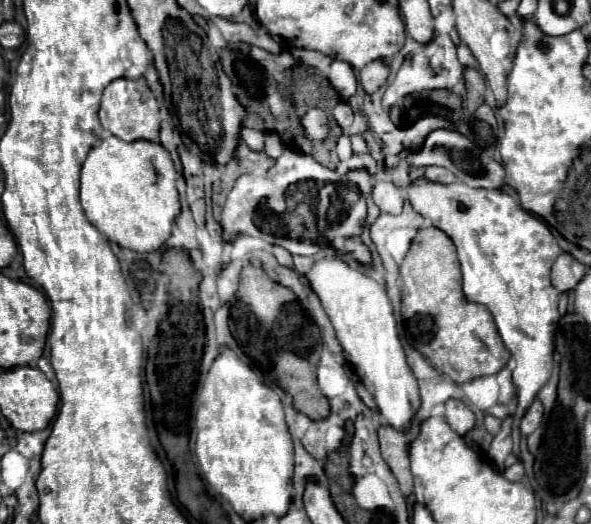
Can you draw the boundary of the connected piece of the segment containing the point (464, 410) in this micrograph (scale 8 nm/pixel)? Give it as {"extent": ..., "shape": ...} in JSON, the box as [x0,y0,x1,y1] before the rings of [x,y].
{"extent":[446,399,476,437],"shape":[[[450,399],[446,403],[446,419],[448,419],[450,427],[462,437],[466,437],[476,423],[474,411],[464,401],[458,401],[458,399]]]}

